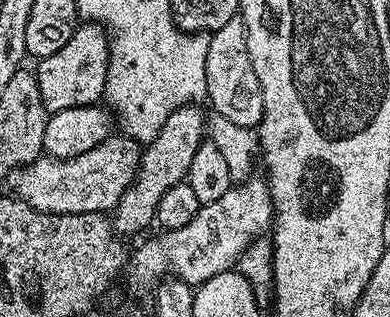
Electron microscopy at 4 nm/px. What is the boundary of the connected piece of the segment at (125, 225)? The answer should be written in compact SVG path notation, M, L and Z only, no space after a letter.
M193 103L174 111L168 116L168 121L164 123L156 139L152 139L150 144L143 148L134 182L128 187L128 191L124 191L117 207L112 211L112 224L119 234L138 233L149 225L153 226L164 191L186 180L188 167L192 167L192 158L202 146L204 134L208 129L207 114L202 114L197 107L198 105Z

